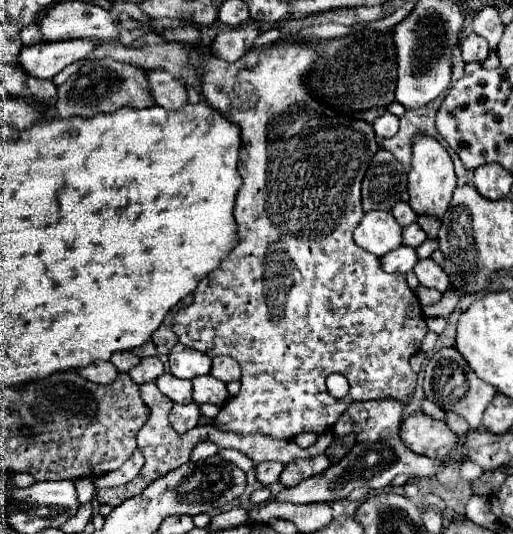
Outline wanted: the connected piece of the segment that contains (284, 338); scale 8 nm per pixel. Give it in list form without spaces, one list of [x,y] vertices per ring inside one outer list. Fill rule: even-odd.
[[[291,39],[291,41],[277,41],[277,43],[253,47],[247,55],[243,55],[235,63],[223,61],[217,55],[213,55],[211,45],[201,45],[197,49],[201,53],[201,57],[199,57],[201,95],[205,97],[205,101],[213,109],[221,111],[231,123],[237,123],[241,127],[239,173],[243,177],[243,185],[237,193],[237,205],[235,205],[239,243],[229,251],[229,255],[221,261],[221,265],[213,273],[209,273],[207,277],[203,277],[199,281],[199,285],[193,293],[193,303],[185,309],[179,309],[173,317],[173,331],[183,345],[197,349],[209,357],[229,355],[229,357],[237,359],[241,365],[241,373],[243,373],[241,391],[221,407],[219,415],[213,419],[211,425],[225,431],[225,433],[237,433],[237,435],[261,433],[261,435],[269,435],[273,439],[291,441],[293,437],[301,435],[301,433],[323,435],[323,433],[331,431],[335,421],[341,417],[341,413],[353,401],[371,401],[371,399],[383,399],[383,397],[393,397],[393,399],[401,399],[401,401],[409,399],[417,387],[417,375],[409,367],[409,357],[419,351],[421,341],[427,333],[427,325],[425,325],[425,317],[423,317],[419,299],[417,299],[415,291],[409,289],[405,275],[385,273],[379,257],[357,247],[353,241],[353,231],[365,215],[361,209],[361,179],[365,177],[365,171],[367,171],[371,157],[379,149],[377,135],[375,135],[371,123],[359,121],[359,119],[339,119],[339,115],[333,107],[325,105],[323,101],[319,101],[311,93],[311,89],[307,85],[307,71],[317,61],[315,45],[311,41]],[[331,373],[341,373],[343,377],[347,377],[351,389],[349,389],[349,395],[345,399],[335,399],[327,393],[325,379]]]

